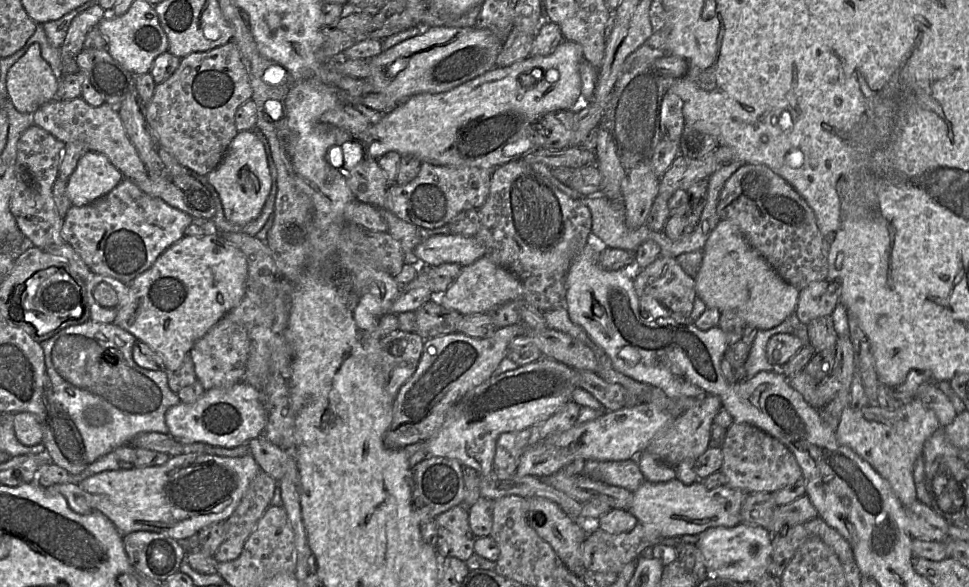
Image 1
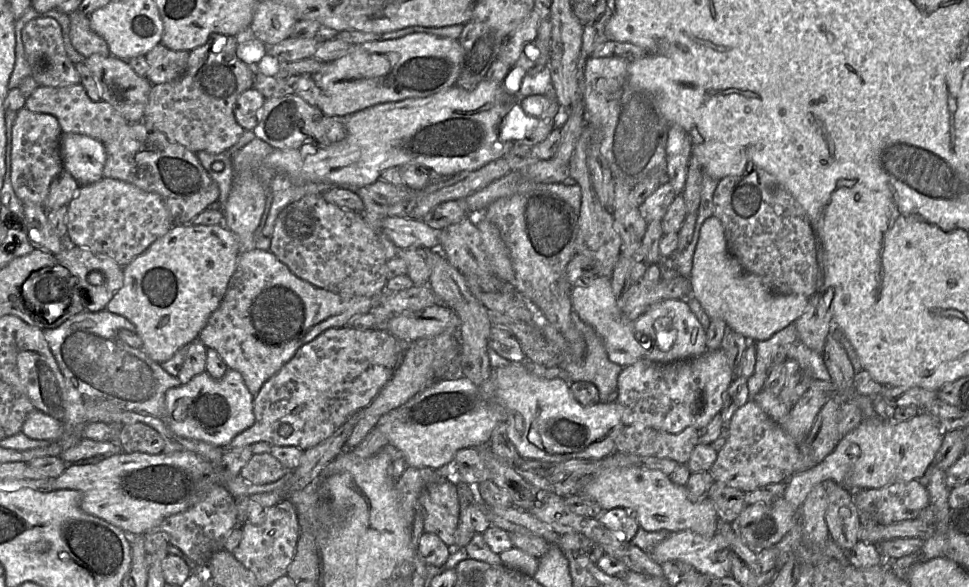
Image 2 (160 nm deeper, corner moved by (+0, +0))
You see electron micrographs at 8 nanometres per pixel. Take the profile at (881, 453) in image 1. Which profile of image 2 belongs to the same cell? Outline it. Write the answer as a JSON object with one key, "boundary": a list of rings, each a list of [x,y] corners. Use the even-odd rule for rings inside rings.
{"boundary":[[[920,411],[915,417],[903,422],[884,420],[877,416],[864,418],[854,430],[840,439],[831,454],[820,463],[792,475],[787,481],[783,497],[800,513],[812,488],[825,480],[833,480],[850,492],[917,480],[933,462],[944,433],[925,411]]]}

